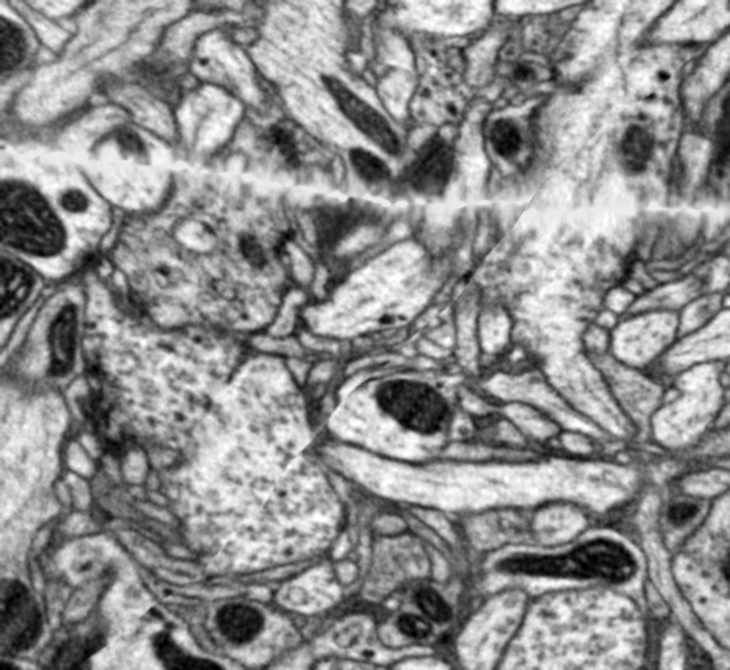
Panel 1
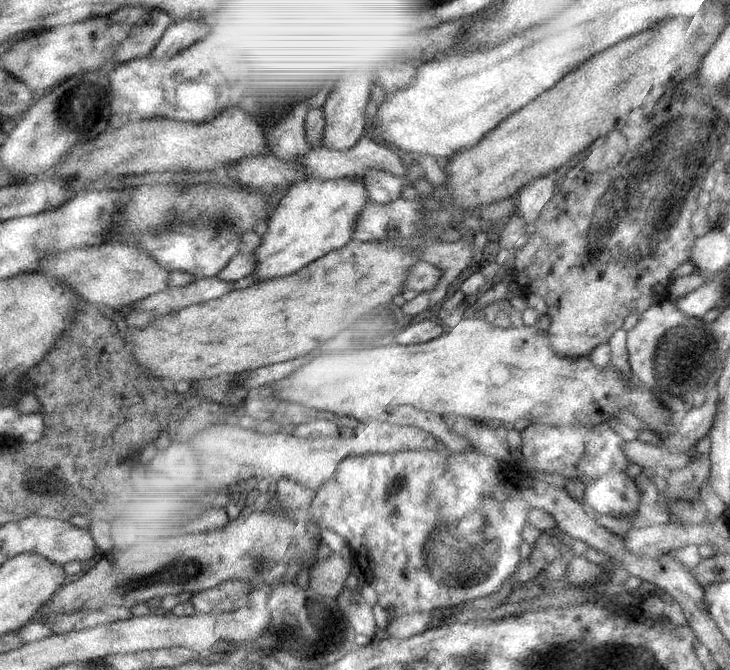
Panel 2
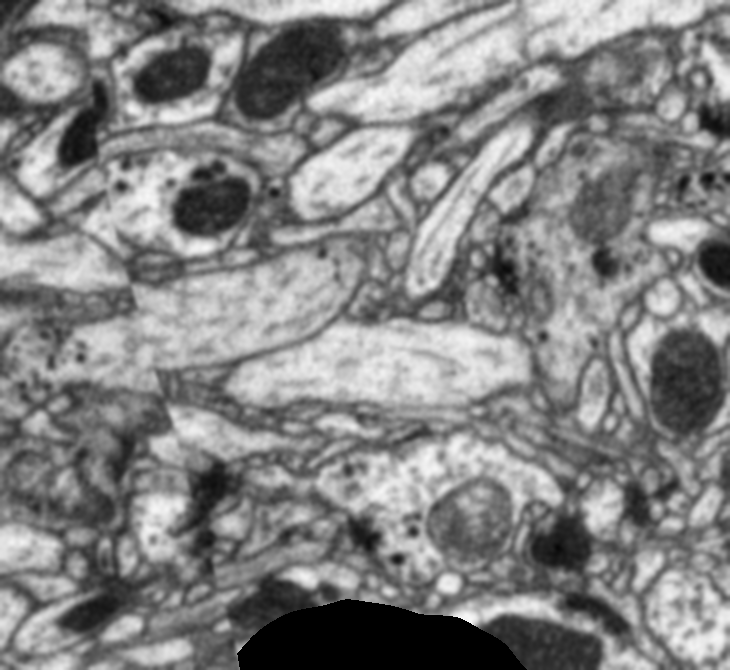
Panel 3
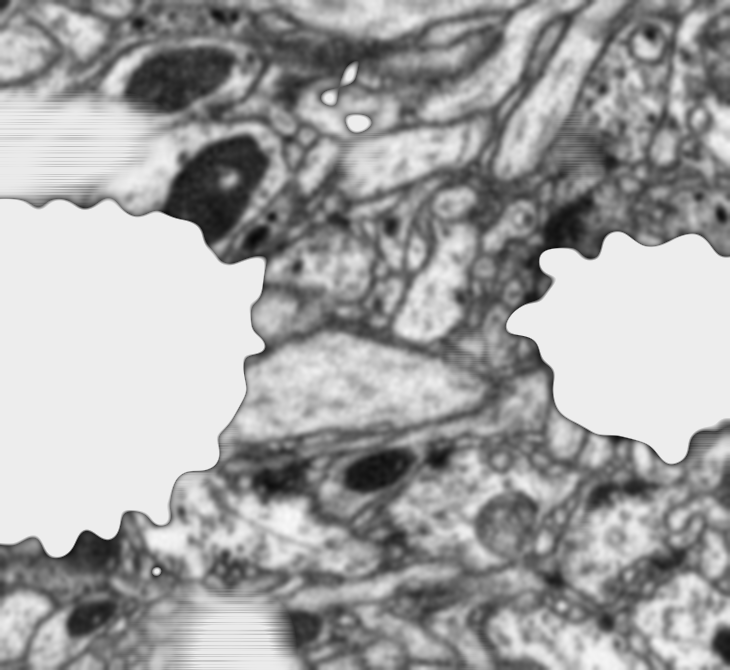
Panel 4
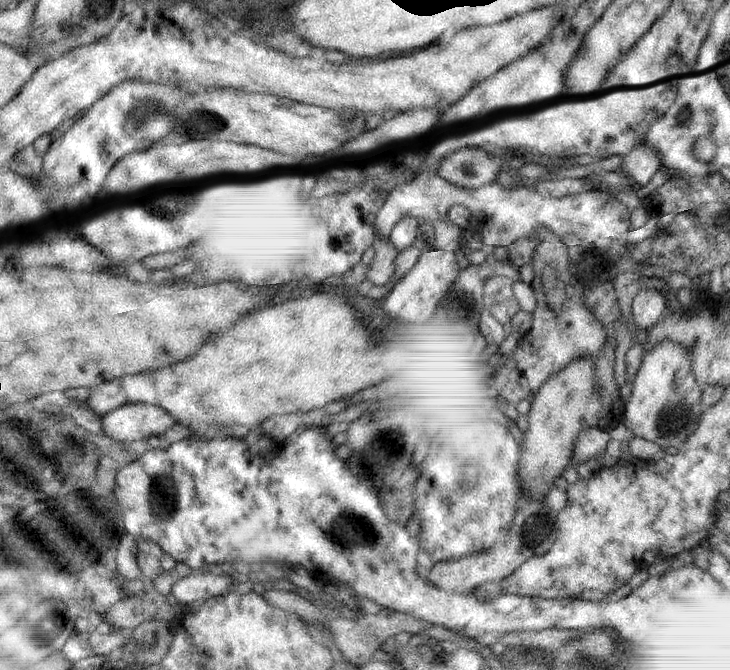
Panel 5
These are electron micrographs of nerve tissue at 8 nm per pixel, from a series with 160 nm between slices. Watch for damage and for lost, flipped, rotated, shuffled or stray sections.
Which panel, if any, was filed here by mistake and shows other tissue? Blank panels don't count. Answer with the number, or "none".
1

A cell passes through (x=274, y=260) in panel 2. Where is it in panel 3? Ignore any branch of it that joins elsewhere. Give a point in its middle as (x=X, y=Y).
(x=335, y=180)

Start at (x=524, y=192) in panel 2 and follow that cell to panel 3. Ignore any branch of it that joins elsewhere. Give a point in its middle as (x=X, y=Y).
(x=511, y=193)

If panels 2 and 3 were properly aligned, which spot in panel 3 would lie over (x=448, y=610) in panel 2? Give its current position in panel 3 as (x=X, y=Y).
(x=446, y=584)

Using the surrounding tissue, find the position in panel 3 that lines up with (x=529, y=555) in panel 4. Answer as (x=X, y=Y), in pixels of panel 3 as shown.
(x=507, y=544)

